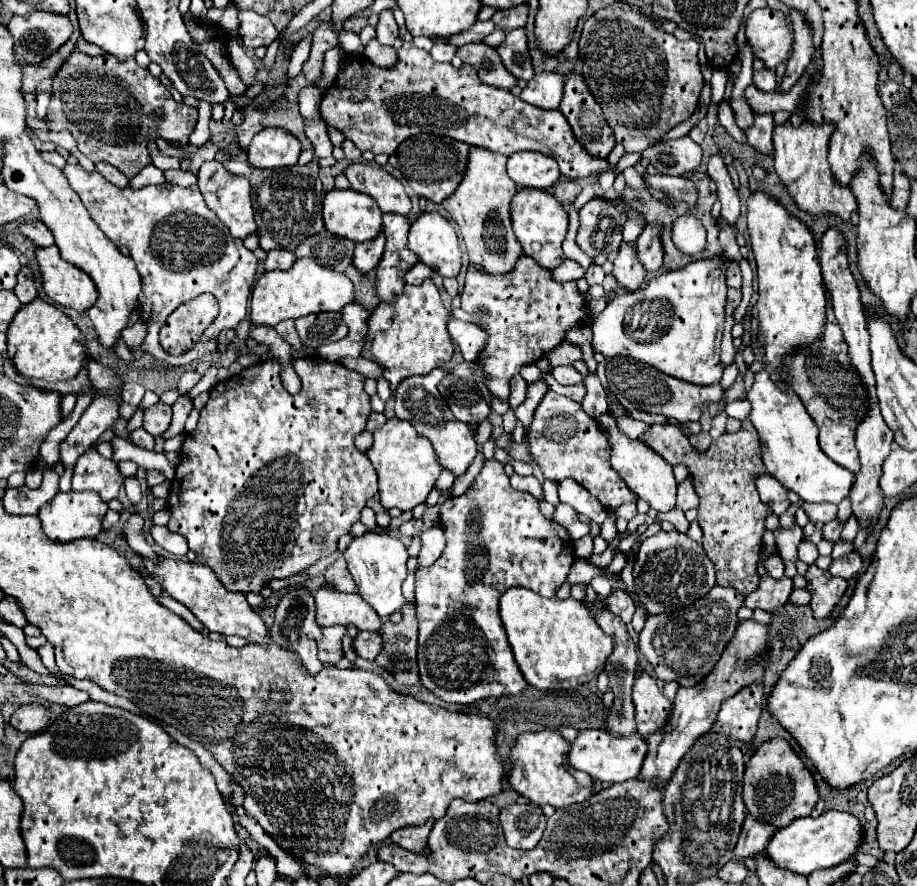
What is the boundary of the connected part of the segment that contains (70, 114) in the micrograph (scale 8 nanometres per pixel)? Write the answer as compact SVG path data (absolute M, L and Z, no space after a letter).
M74 52L54 76L52 86L52 102L48 108L48 128L50 130L68 130L84 156L88 156L94 164L108 162L116 166L128 180L134 178L144 166L152 164L148 142L156 138L166 138L168 142L178 142L180 146L188 144L188 136L192 134L198 122L198 110L194 106L186 106L176 102L172 94L162 86L158 78L154 78L148 68L136 64L134 58L120 62L118 58L104 54L104 56L88 56L82 52Z

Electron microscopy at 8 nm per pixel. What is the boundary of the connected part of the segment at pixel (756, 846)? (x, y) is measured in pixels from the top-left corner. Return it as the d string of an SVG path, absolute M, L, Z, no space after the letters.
M746 814L746 820L742 824L742 834L734 848L734 860L742 862L742 858L746 856L760 854L768 846L768 840L772 840L776 830L778 828L774 828L772 824L760 822L756 816Z

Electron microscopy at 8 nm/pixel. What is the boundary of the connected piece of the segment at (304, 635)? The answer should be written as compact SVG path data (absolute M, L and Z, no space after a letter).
M300 588L296 592L290 590L288 594L284 594L280 598L280 602L276 606L276 614L274 614L274 624L270 628L270 636L282 648L296 652L308 672L312 672L312 674L320 672L322 664L318 660L318 640L322 634L320 634L320 626L316 622L316 604L314 604L314 596L310 590L306 590L306 588Z

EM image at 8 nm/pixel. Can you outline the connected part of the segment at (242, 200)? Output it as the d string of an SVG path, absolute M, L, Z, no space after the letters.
M216 160L204 162L198 172L198 186L200 192L208 204L210 210L216 212L220 222L224 222L230 230L232 236L246 238L248 234L256 232L256 222L254 222L254 210L252 210L252 196L250 196L250 184L242 176L232 176L230 172L224 170L224 166Z

